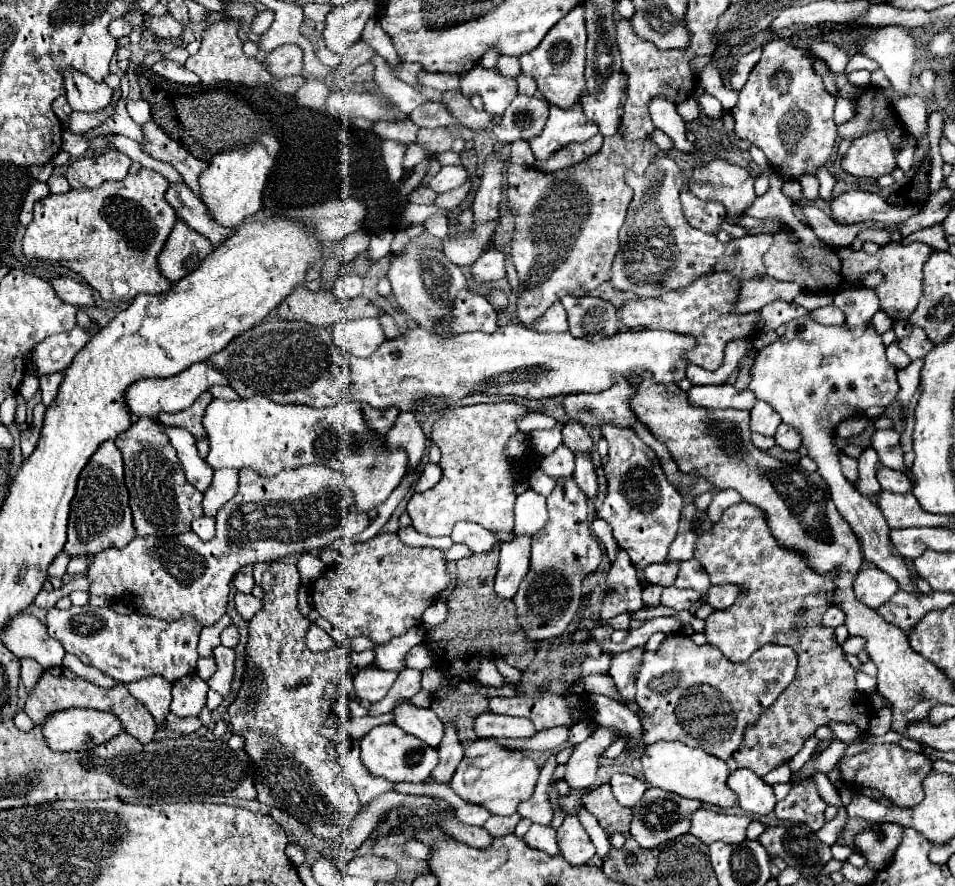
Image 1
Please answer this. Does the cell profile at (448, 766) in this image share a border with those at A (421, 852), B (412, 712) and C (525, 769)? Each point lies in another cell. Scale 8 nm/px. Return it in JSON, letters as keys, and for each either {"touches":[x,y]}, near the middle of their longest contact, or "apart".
{"A":"apart","B":{"touches":[443,734]},"C":{"touches":[457,765]}}

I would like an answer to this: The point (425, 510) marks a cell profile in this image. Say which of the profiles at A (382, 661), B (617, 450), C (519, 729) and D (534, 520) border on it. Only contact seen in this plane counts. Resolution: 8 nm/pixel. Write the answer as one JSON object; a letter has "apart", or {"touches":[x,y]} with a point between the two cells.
{"A":"apart","B":"apart","C":"apart","D":{"touches":[514,514]}}

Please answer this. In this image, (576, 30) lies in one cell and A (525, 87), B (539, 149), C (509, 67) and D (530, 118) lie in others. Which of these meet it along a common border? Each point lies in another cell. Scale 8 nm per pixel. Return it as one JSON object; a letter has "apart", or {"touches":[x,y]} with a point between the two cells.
{"A":{"touches":[532,79]},"B":{"touches":[565,107]},"C":{"touches":[519,64]},"D":{"touches":[544,99]}}

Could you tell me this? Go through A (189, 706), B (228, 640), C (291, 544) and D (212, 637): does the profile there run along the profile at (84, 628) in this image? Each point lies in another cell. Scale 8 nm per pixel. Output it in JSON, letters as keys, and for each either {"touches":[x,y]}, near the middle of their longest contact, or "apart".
{"A":{"touches":[183,676]},"B":"apart","C":{"touches":[168,620]},"D":{"touches":[198,642]}}

